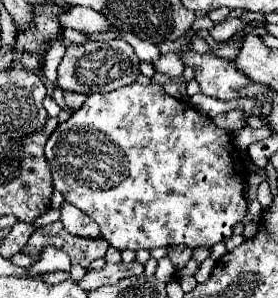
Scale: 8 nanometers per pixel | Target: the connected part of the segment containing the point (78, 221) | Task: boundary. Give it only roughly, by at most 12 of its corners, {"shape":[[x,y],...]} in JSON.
{"shape":[[64,203],[62,225],[78,237],[102,237],[78,207]]}

